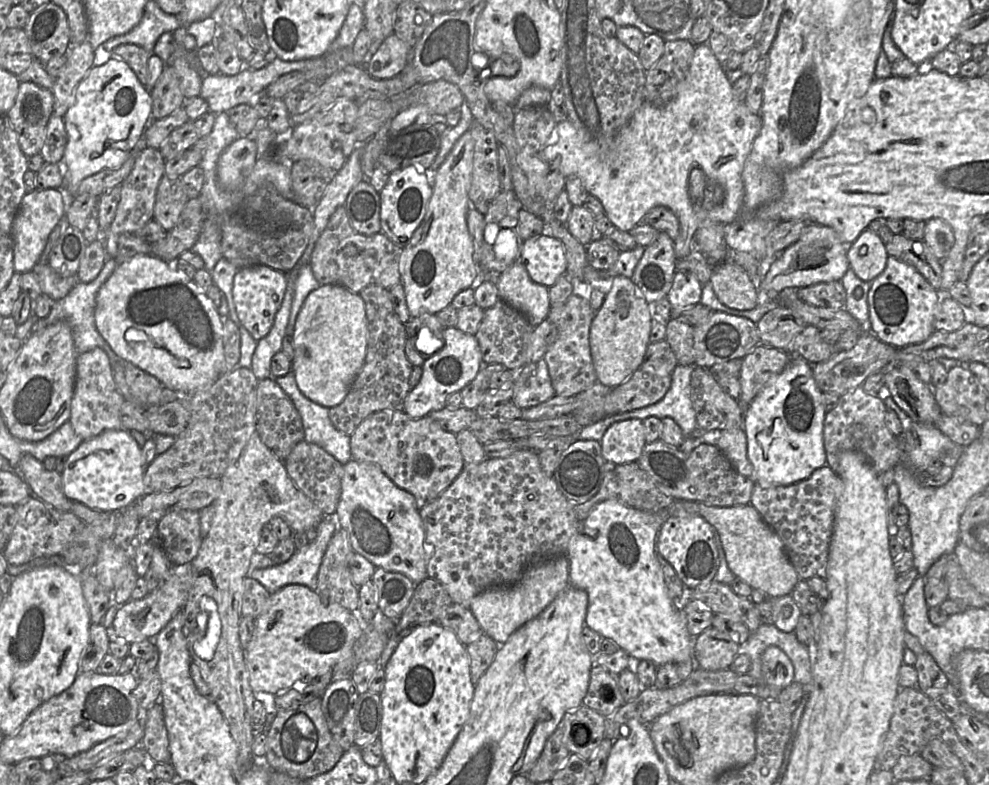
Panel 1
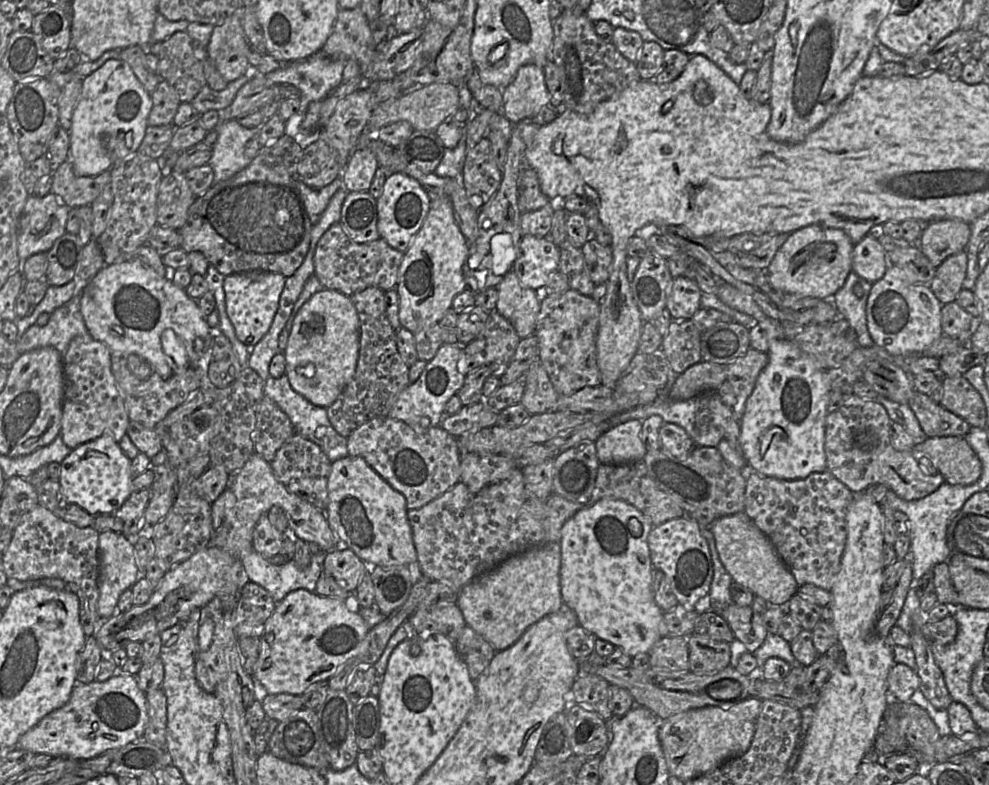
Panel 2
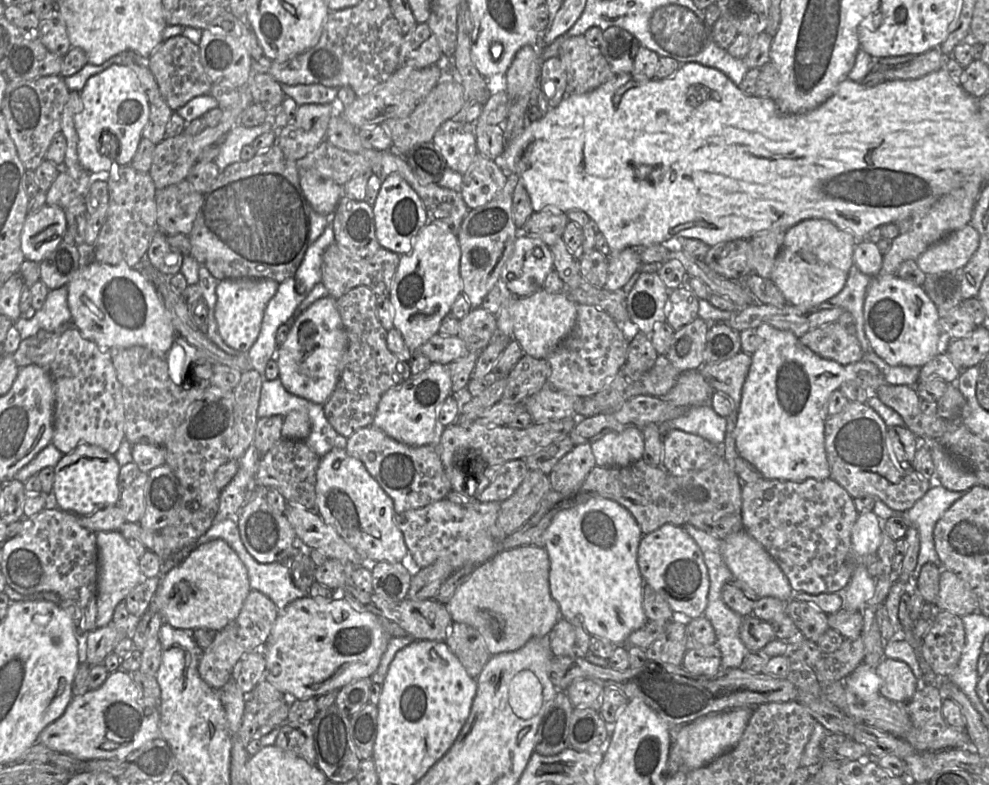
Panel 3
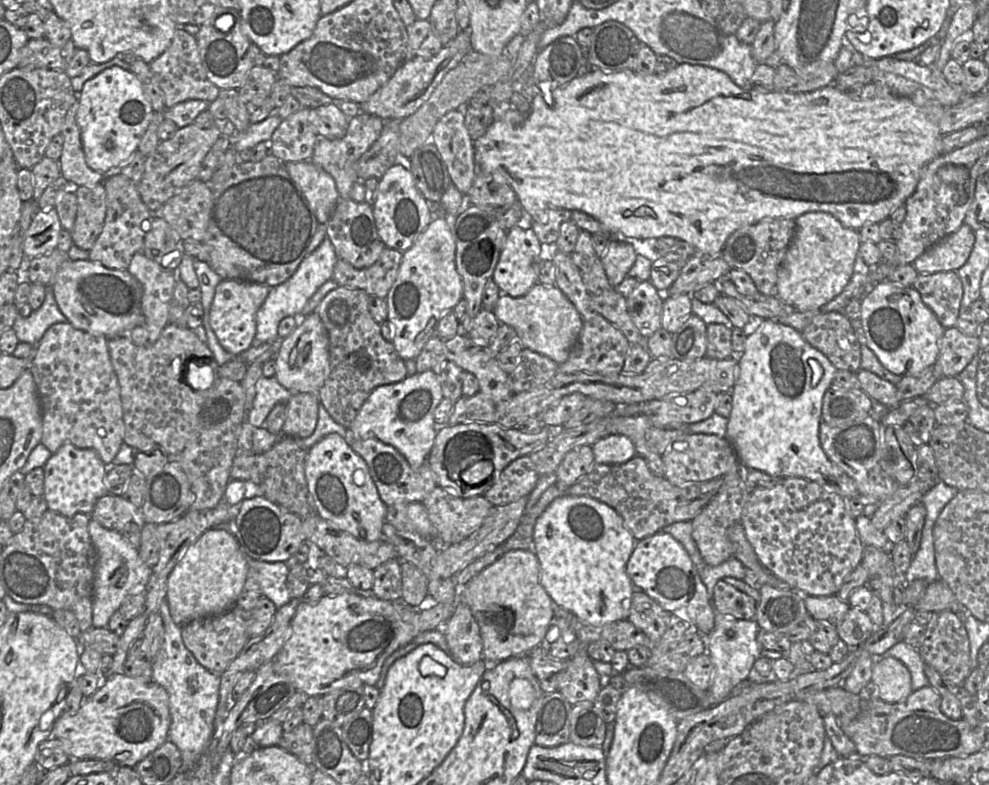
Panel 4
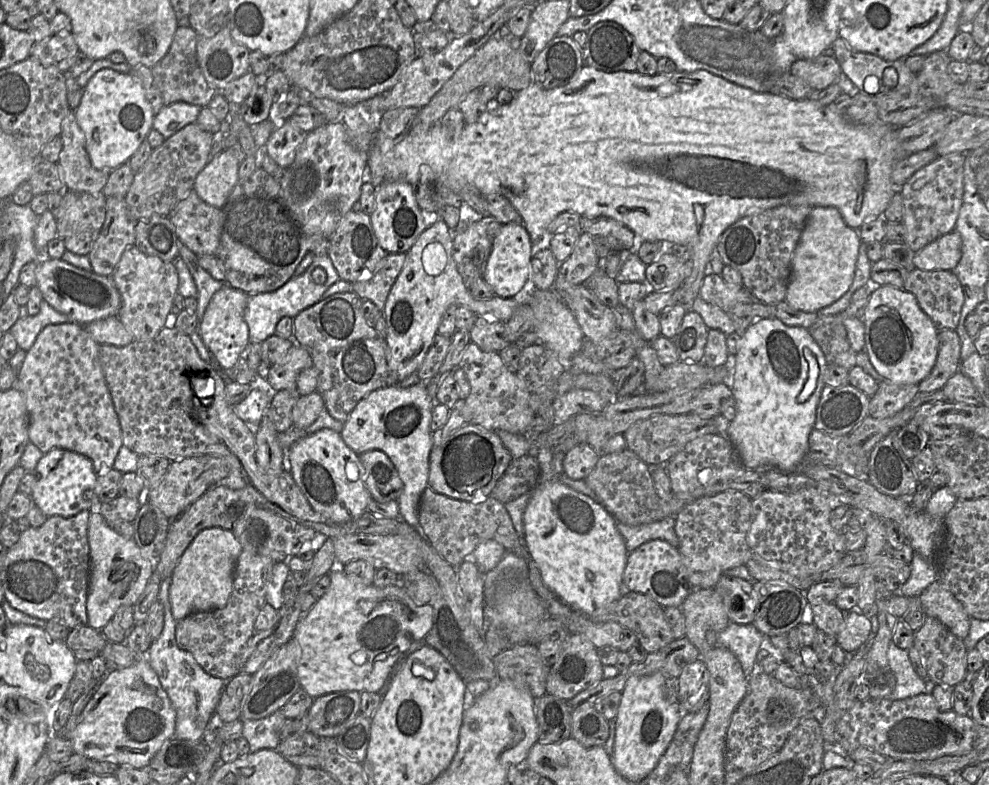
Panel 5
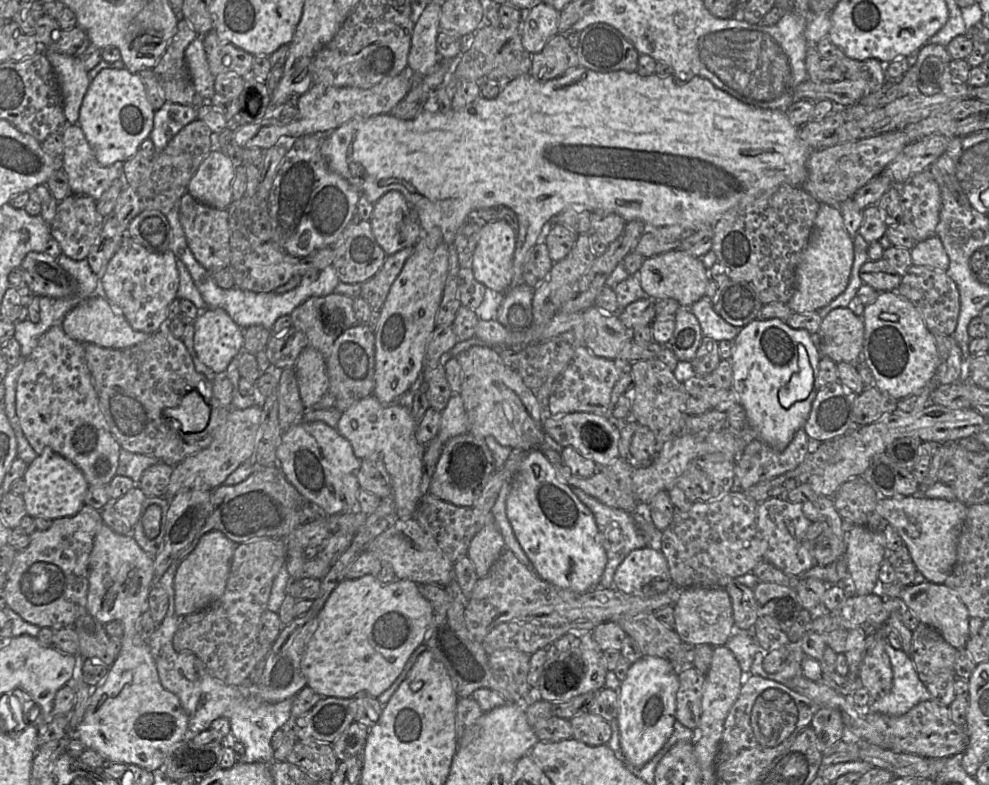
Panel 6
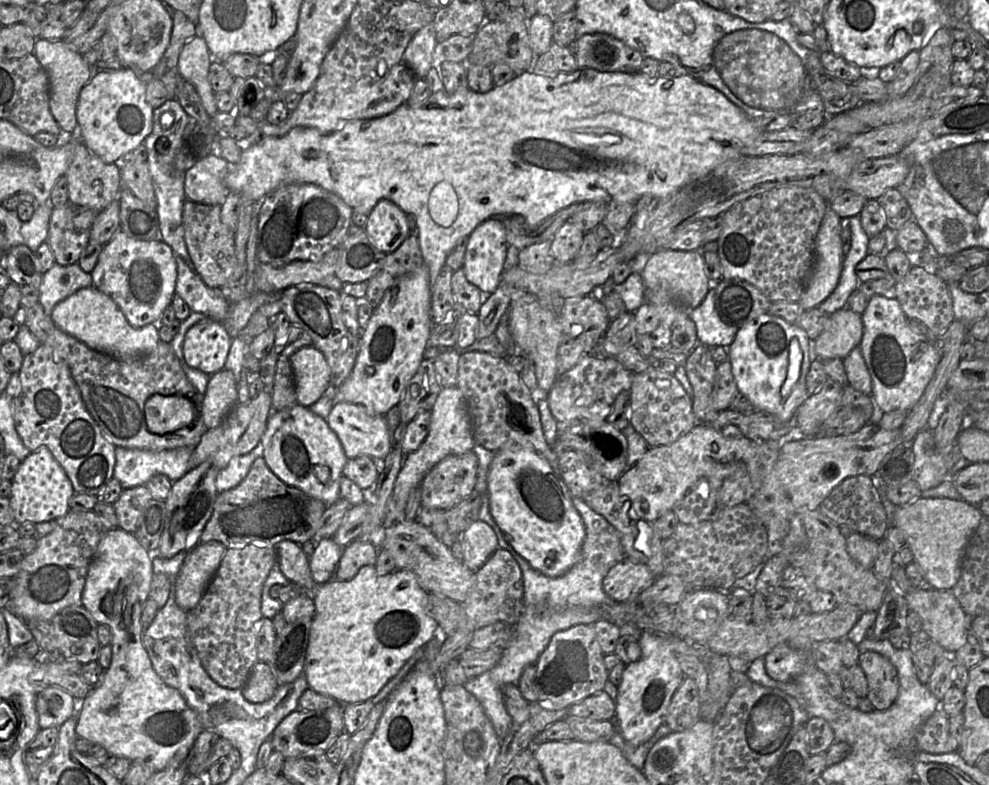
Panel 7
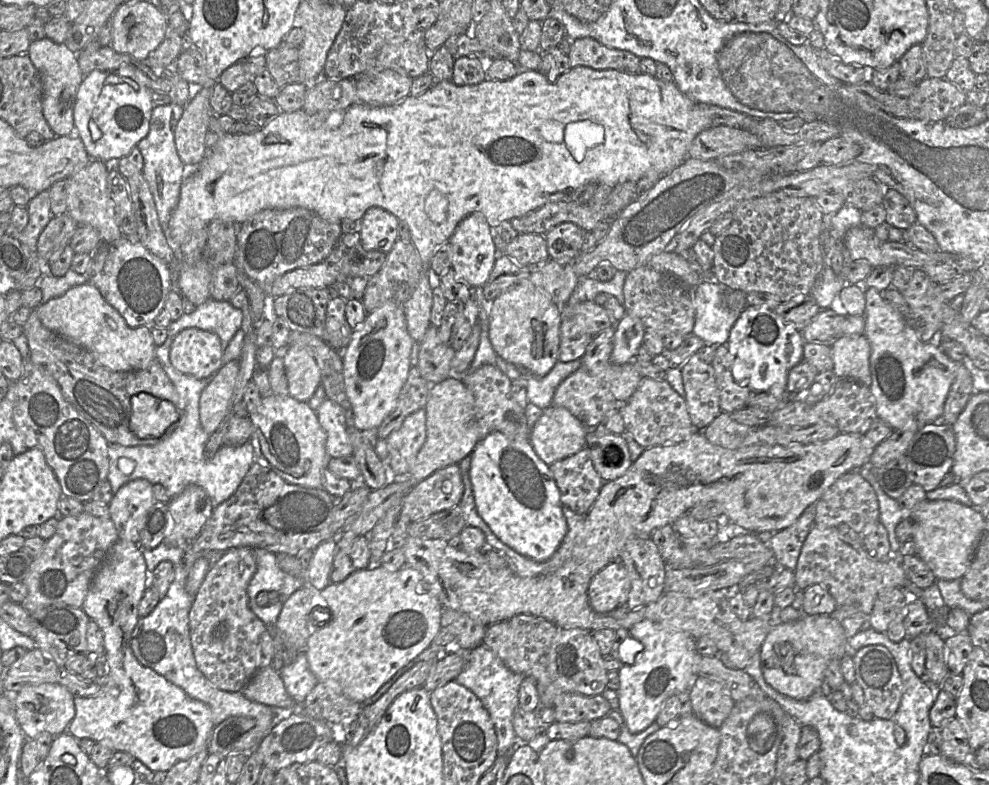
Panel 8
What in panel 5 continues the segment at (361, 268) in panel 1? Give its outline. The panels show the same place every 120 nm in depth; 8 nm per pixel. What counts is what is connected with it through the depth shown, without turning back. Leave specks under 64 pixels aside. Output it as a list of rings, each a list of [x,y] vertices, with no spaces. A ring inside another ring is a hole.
[[[388,253],[371,279],[352,283],[353,293],[361,299],[373,302],[383,314],[387,297],[402,270],[405,259],[406,253]]]

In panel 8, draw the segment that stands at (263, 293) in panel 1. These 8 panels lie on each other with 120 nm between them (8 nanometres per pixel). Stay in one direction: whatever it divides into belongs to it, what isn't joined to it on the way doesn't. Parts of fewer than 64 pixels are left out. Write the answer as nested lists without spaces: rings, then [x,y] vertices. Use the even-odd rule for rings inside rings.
[[[192,327],[182,330],[172,341],[170,362],[181,373],[205,379],[222,367],[223,354],[217,334]]]

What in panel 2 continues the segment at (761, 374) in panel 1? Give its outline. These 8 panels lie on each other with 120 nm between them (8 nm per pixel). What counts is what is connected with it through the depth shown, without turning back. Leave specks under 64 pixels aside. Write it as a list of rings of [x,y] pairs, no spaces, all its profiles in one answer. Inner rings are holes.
[[[749,348],[735,362],[726,365],[726,381],[731,384],[736,397],[736,403],[732,407],[736,420],[741,420],[746,401],[755,387],[759,374],[768,364],[768,360],[767,353]]]

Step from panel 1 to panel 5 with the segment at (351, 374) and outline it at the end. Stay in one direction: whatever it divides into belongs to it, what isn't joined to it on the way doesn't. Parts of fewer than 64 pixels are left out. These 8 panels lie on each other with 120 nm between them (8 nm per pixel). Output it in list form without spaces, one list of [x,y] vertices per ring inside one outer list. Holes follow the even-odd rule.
[[[294,345],[282,364],[272,366],[266,381],[275,391],[296,388],[300,372],[313,366],[309,352],[299,345]]]

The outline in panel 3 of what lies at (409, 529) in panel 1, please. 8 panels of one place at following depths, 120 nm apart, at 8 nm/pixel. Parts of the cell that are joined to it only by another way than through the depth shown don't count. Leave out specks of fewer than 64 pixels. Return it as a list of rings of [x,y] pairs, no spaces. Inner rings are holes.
[[[333,448],[326,455],[321,457],[320,463],[316,474],[316,511],[321,516],[321,518],[329,525],[334,527],[339,535],[348,543],[352,548],[354,548],[361,557],[365,559],[372,559],[373,561],[388,561],[391,563],[401,562],[402,559],[408,553],[408,548],[405,544],[404,536],[401,530],[397,527],[395,522],[395,509],[394,502],[390,496],[382,489],[379,483],[371,476],[371,474],[366,469],[365,465],[357,458],[350,456],[345,449]]]

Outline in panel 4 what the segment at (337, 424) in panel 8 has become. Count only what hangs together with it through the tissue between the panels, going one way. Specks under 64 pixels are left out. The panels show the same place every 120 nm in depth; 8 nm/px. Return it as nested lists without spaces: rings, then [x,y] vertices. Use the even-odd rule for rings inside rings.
[[[433,371],[417,373],[398,383],[378,386],[364,402],[348,431],[358,440],[375,438],[393,446],[405,457],[411,468],[417,470],[427,461],[434,446],[437,435],[434,412],[443,398],[439,375]]]

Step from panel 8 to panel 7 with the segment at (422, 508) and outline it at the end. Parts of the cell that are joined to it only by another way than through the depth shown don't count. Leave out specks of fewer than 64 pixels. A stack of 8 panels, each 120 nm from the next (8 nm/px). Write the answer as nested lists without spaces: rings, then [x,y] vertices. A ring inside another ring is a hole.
[[[473,451],[446,457],[421,481],[421,507],[445,510],[456,506],[474,492],[477,470]]]

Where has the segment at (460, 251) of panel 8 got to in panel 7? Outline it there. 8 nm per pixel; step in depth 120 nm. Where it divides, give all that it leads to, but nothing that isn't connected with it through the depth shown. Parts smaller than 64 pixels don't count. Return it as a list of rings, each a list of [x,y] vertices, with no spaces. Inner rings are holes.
[[[498,218],[485,220],[467,237],[462,269],[466,279],[485,295],[493,293],[502,281],[507,249],[506,229],[502,220]]]

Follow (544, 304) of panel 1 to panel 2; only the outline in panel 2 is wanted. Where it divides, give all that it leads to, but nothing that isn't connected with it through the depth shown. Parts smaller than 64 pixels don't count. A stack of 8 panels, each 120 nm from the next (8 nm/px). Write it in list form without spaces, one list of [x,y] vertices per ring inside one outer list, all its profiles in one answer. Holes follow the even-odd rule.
[[[512,270],[504,275],[502,281],[497,286],[497,290],[498,301],[496,309],[512,324],[518,336],[524,339],[535,334],[536,321],[541,308],[541,296],[543,296],[543,291],[538,293],[535,290],[523,287],[517,275]]]

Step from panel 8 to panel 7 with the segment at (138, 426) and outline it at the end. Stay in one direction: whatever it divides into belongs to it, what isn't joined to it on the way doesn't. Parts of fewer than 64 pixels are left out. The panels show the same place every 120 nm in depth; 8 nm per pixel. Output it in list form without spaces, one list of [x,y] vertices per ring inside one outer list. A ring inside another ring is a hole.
[[[185,395],[150,396],[145,403],[145,420],[151,433],[164,435],[194,425],[202,419],[196,402]]]

